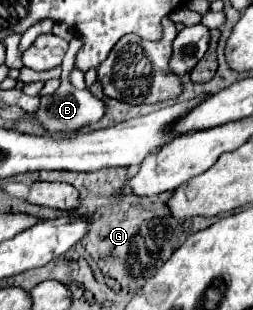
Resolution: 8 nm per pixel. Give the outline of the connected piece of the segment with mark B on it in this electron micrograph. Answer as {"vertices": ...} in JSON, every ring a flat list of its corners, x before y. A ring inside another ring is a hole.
{"vertices":[[69,49,65,55,65,63,63,63,63,75,61,75,61,85,53,95,43,95,39,101,39,109,37,109,37,121,49,131,49,133,73,133,79,131,85,125,97,123,105,117,107,113,107,103,103,99,99,99,97,95,93,95,89,89,75,89,69,81,67,81,67,61,75,61,75,51,77,49]]}

